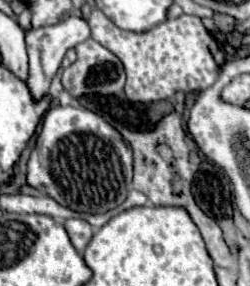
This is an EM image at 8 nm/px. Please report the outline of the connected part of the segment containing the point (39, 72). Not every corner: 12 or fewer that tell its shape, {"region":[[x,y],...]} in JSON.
{"region":[[83,17],[25,33],[29,77],[39,101],[65,51],[89,39]]}

